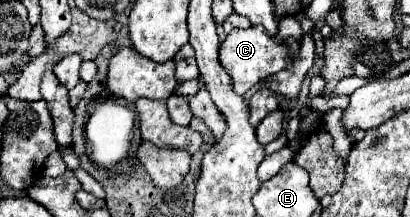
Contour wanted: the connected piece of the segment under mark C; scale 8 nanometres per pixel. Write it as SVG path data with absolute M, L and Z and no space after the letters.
M250 26L246 30L234 28L220 46L220 64L234 80L234 90L240 96L246 94L262 78L284 70L284 58L286 58L284 46L280 46L280 42L272 42L272 38L268 38L268 34L264 34L262 26Z

